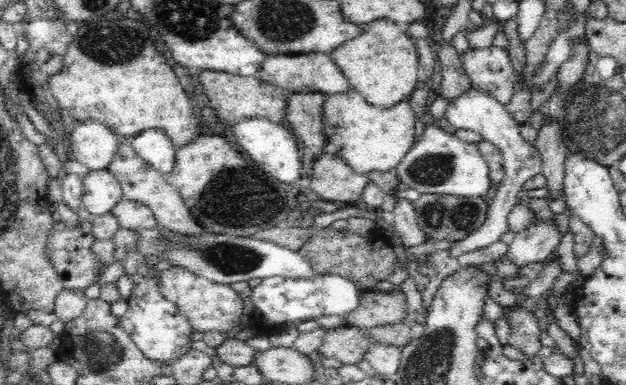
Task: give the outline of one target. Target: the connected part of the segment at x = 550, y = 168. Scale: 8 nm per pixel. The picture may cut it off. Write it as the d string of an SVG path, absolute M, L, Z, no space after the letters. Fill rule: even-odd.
M545 118L542 127L537 132L533 145L539 150L543 162L542 174L547 183L545 187L549 190L548 201L560 199L559 194L563 194L564 165L567 147L564 139L561 138L561 128L557 122Z

